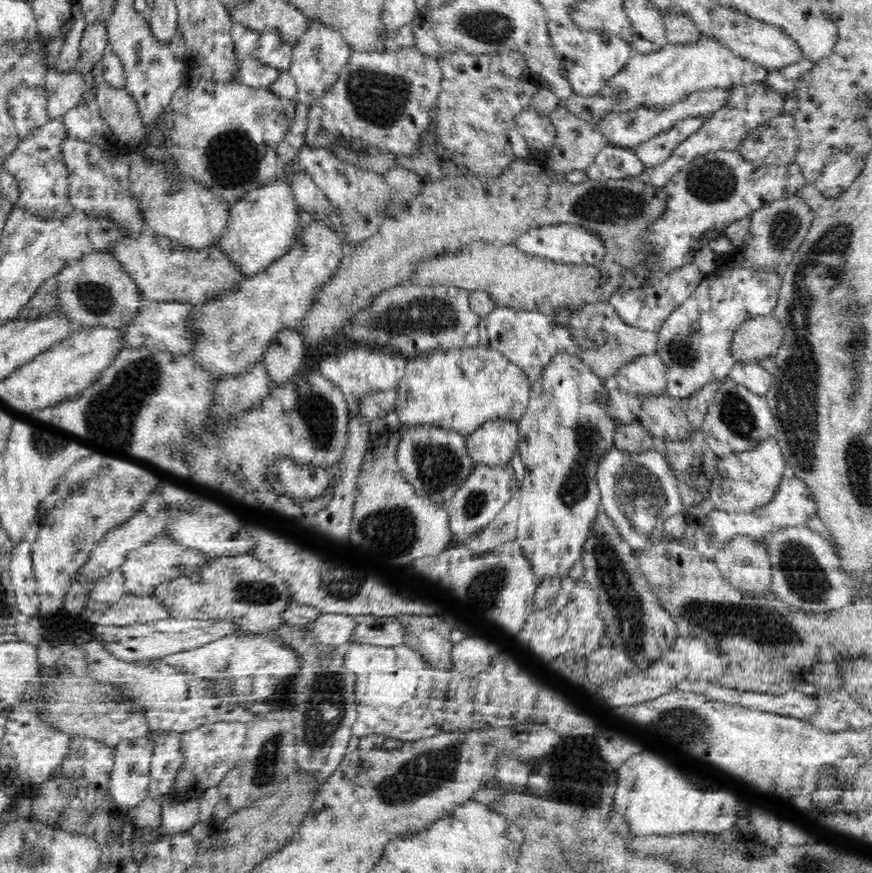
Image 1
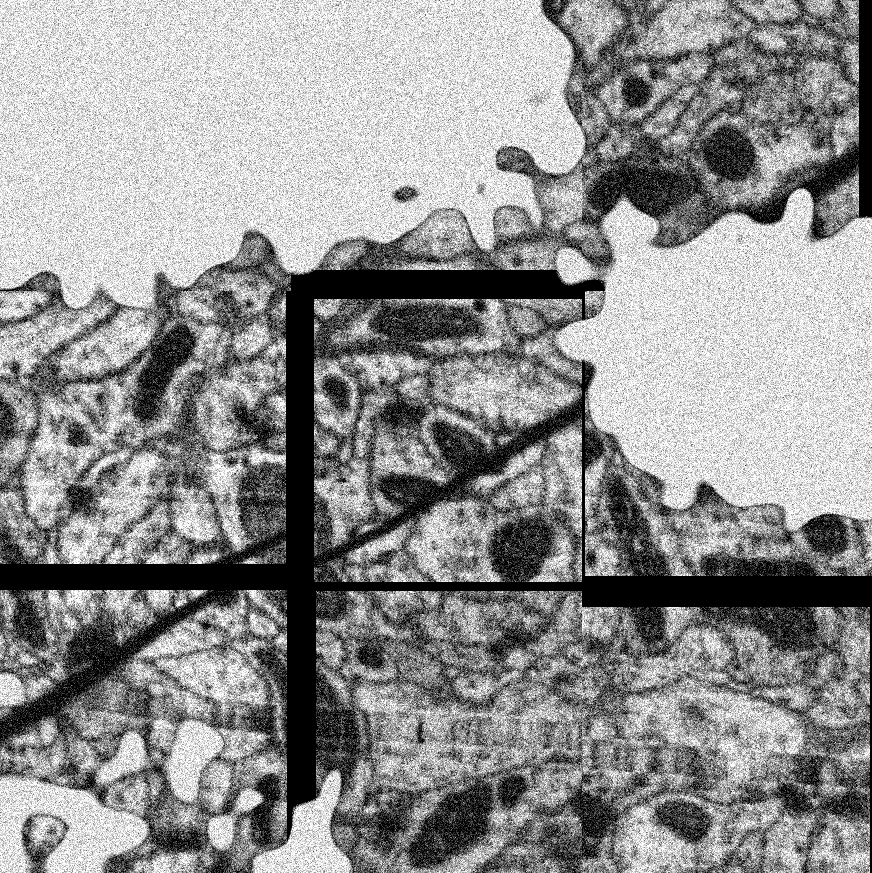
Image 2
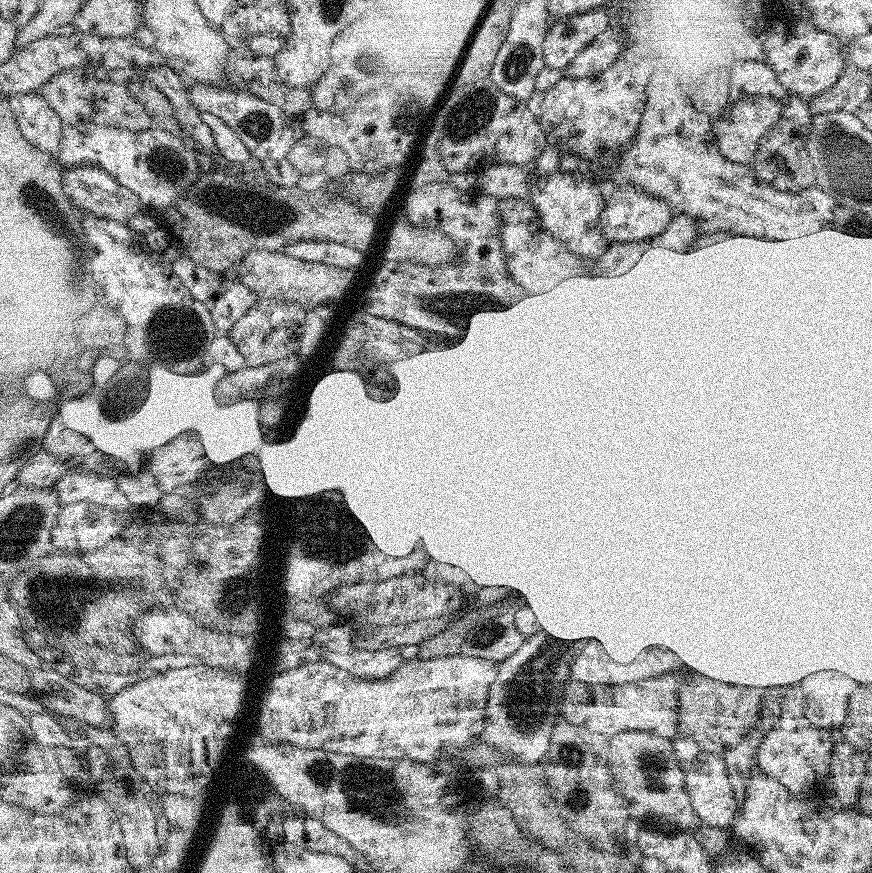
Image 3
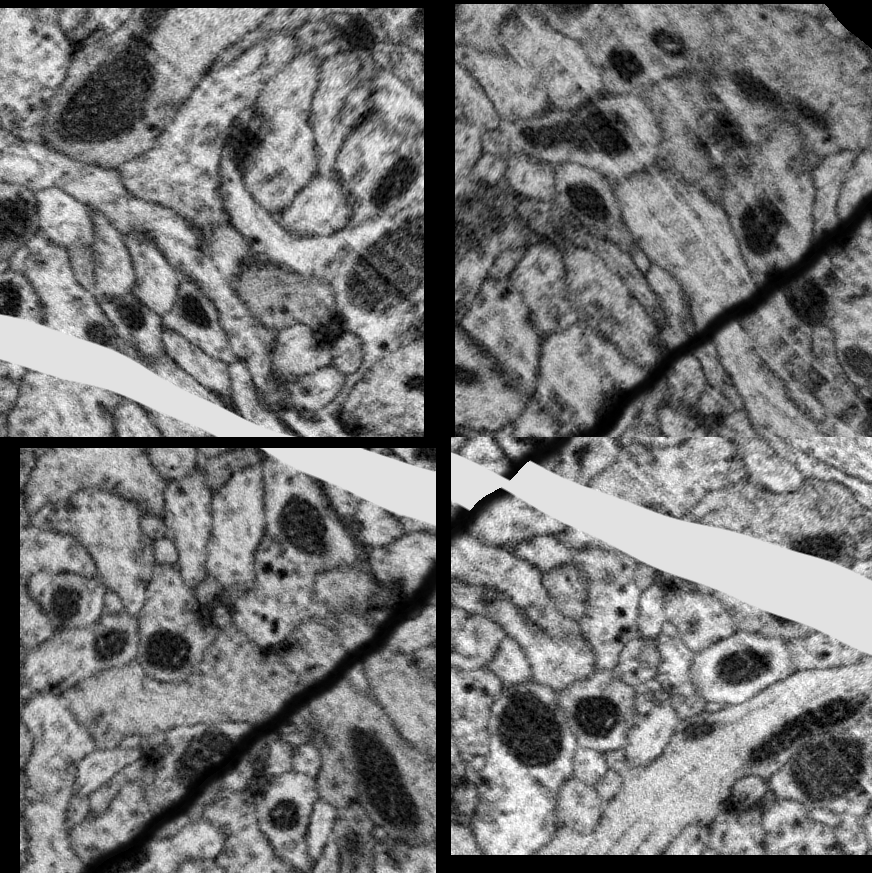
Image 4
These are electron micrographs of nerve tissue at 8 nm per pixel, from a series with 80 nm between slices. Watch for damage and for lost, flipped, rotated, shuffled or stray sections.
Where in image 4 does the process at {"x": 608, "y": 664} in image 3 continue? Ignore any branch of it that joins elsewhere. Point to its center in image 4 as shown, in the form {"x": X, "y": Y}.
{"x": 514, "y": 91}

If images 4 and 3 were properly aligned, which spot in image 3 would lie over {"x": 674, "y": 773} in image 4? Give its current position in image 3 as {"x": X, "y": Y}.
{"x": 23, "y": 415}

